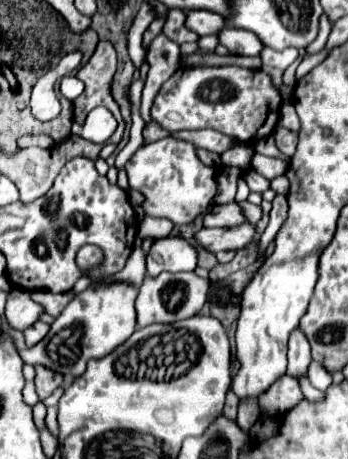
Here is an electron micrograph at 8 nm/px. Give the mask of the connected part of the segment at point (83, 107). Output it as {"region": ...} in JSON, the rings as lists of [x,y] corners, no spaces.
{"region":[[[99,42],[95,54],[89,58],[87,66],[83,66],[77,72],[77,78],[85,84],[85,92],[73,100],[73,120],[77,124],[85,122],[85,116],[97,108],[97,106],[105,106],[111,110],[111,114],[117,118],[119,122],[119,138],[115,138],[115,142],[121,140],[123,130],[125,130],[125,122],[119,114],[119,106],[117,102],[111,98],[111,90],[109,84],[113,80],[113,76],[117,70],[117,53],[111,42]]]}

